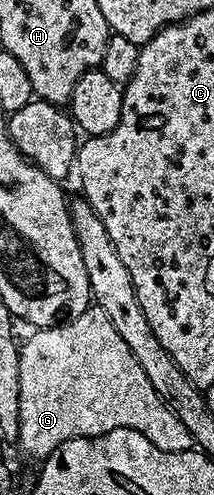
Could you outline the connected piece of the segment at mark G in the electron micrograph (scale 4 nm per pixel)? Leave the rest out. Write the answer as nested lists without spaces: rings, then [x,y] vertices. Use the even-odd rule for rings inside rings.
[[[87,306],[79,318],[69,319],[68,324],[38,328],[27,342],[20,346],[20,432],[17,445],[37,460],[45,460],[60,444],[77,438],[95,438],[116,428],[132,428],[156,444],[164,452],[184,452],[195,449],[194,437],[180,424],[180,420],[156,396],[144,368],[136,364],[136,356],[124,344],[120,332],[104,316],[99,306]]]

